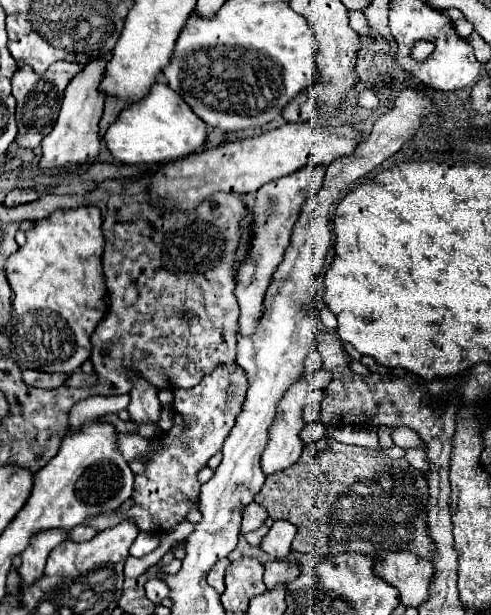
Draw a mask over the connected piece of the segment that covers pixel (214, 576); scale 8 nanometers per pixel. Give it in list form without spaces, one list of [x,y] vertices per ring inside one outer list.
[[[221,559],[221,561],[217,561],[215,565],[213,565],[213,569],[209,571],[209,575],[207,575],[207,581],[209,581],[209,585],[221,595],[223,591],[225,591],[225,583],[223,583],[223,575],[225,575],[225,569],[227,569],[227,565],[229,565],[231,561],[229,559]]]

